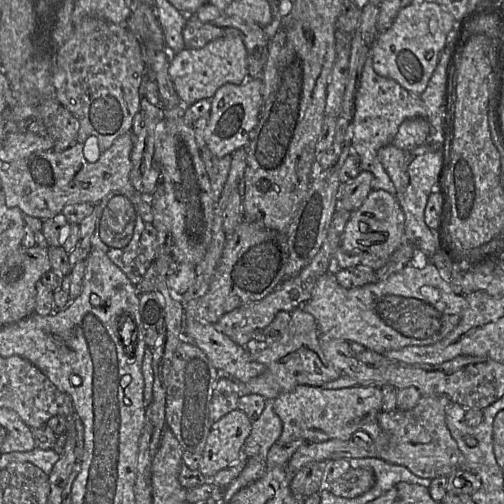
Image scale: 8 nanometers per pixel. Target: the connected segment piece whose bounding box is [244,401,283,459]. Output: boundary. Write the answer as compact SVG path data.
M266 401L260 417L251 422L251 432L245 439L245 446L258 444L258 458L266 459L270 447L277 442L282 433L282 422L275 413L271 402Z

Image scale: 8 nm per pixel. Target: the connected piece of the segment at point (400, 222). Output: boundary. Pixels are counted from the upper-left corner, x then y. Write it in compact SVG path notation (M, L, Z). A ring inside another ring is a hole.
M372 189L363 204L351 212L341 234L340 247L347 252L358 249L388 260L404 242L404 230L405 215L396 197L384 190Z

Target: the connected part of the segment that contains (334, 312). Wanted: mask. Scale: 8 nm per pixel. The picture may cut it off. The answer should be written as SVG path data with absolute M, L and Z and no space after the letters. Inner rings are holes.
M428 263L424 268L407 265L384 281L352 289L340 286L335 273L328 271L317 280L309 300L299 307L315 318L321 335L358 343L365 349L384 354L407 346L427 346L441 341L459 324L468 302L466 296L456 294L442 278L438 269Z

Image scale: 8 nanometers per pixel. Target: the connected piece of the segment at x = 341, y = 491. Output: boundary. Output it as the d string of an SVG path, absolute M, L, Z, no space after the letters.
M349 469L338 479L326 484L332 494L344 498L355 498L369 491L375 484L375 475L370 469Z

